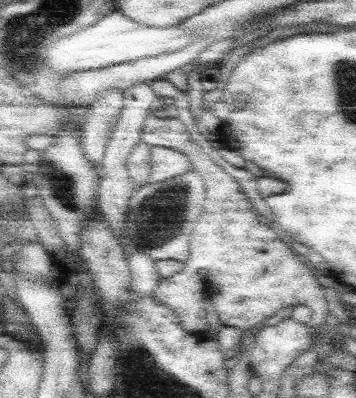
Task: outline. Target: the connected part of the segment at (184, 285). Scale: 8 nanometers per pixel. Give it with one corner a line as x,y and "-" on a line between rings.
150,112
142,124
140,142
184,152
206,186
204,210
190,238
190,256
178,274
156,286
154,300
168,306
188,334
206,332
208,322
204,300
208,296
212,298
218,320
224,326
238,328
242,332
266,322
286,306
306,306
310,310
310,322
306,324
314,330
314,334
324,328
326,318
332,316
324,298
324,288
316,282
312,272
294,258
290,246
286,246
290,242
286,238
278,238
268,224
260,224
256,220
256,212
242,194
238,182
230,178
220,164
214,164
194,140
190,140
182,122
172,114

